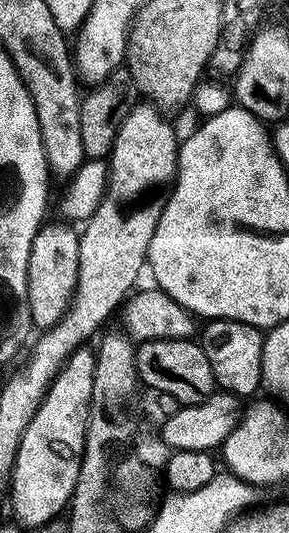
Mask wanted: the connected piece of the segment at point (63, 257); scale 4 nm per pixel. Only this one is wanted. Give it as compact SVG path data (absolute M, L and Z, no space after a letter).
M44 222L38 232L36 232L29 249L29 269L27 270L27 300L31 310L31 322L36 328L46 329L57 325L61 317L67 312L67 306L71 303L71 298L75 295L77 285L77 273L79 272L79 236L78 230L74 231L74 226L66 222L59 223Z

